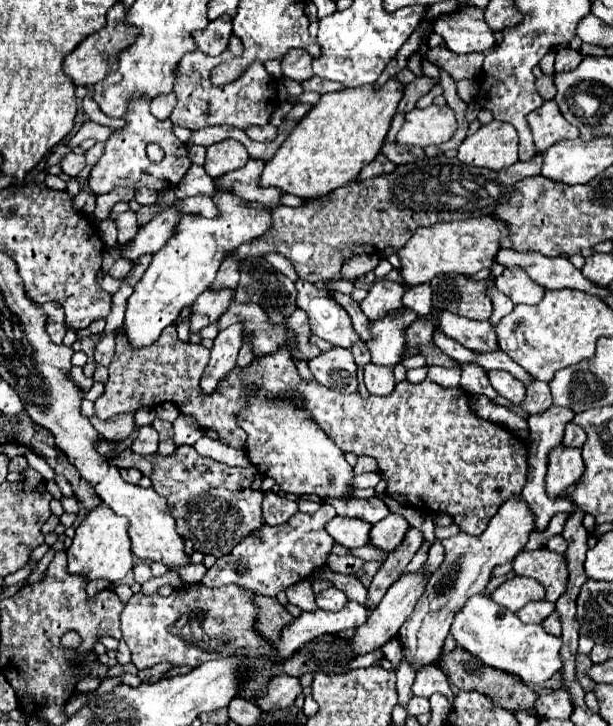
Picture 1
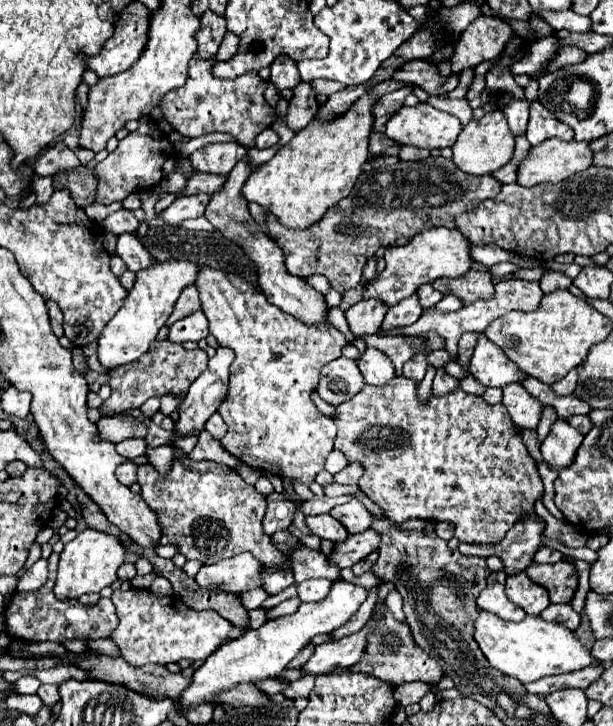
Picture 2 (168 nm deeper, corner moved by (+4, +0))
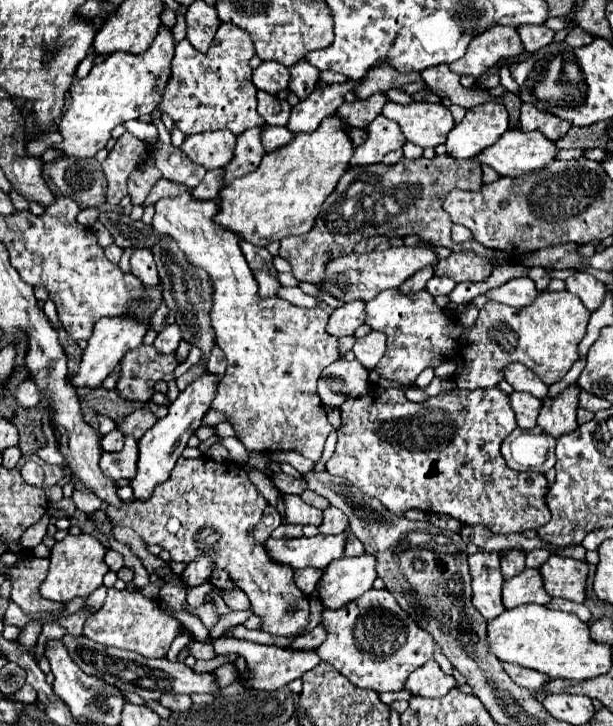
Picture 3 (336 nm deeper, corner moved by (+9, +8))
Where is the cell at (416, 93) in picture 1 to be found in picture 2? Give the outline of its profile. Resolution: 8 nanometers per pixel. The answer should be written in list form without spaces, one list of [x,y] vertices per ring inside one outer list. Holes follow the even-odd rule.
[[[401,87],[389,95],[383,95],[377,105],[373,105],[373,117],[375,117],[375,127],[373,131],[383,131],[385,123],[393,117],[403,107],[403,99],[411,93],[411,87]]]

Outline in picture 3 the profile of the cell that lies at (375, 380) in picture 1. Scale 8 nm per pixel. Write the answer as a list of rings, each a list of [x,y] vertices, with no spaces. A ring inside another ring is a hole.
[[[372,331],[372,333],[368,333],[366,337],[356,339],[352,351],[354,351],[356,359],[358,359],[368,371],[372,371],[372,369],[380,363],[380,359],[384,357],[386,339],[384,339],[384,335],[382,335],[380,331]]]

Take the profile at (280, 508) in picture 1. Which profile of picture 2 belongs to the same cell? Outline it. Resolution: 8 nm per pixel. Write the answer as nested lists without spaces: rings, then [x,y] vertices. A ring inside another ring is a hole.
[[[271,493],[267,497],[267,513],[263,519],[263,531],[265,535],[275,535],[277,531],[287,529],[293,523],[293,513],[295,505],[287,499],[281,499],[281,495]]]

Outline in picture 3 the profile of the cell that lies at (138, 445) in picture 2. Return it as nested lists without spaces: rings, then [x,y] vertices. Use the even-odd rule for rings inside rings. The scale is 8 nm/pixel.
[[[114,429],[102,437],[102,449],[104,451],[120,451],[122,447],[124,447],[124,435],[118,429]]]

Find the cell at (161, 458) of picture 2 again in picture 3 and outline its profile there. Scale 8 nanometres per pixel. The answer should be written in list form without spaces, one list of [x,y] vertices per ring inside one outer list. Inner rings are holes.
[[[206,371],[200,375],[200,379],[192,381],[184,391],[180,391],[178,399],[168,407],[168,415],[164,419],[158,419],[154,427],[150,427],[144,437],[138,441],[140,447],[140,459],[138,459],[138,473],[130,481],[130,487],[134,489],[136,499],[148,499],[152,495],[152,489],[158,483],[164,483],[170,477],[170,471],[174,469],[176,459],[182,455],[188,437],[200,427],[202,417],[210,409],[212,399],[216,397],[216,387],[218,387],[218,375]]]

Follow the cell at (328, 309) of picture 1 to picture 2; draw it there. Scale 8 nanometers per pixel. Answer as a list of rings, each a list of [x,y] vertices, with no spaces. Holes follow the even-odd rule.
[[[245,155],[241,159],[241,163],[237,163],[233,167],[233,171],[227,175],[223,187],[211,197],[207,211],[205,211],[205,217],[225,239],[241,245],[245,255],[249,255],[251,263],[257,269],[257,283],[259,283],[259,287],[265,293],[269,303],[273,303],[275,307],[279,307],[281,311],[285,311],[289,315],[295,315],[297,319],[301,319],[303,323],[309,323],[309,325],[327,321],[327,309],[329,307],[327,307],[323,295],[319,291],[315,291],[313,287],[309,287],[301,277],[287,273],[283,251],[277,247],[275,241],[271,241],[267,235],[261,233],[259,225],[253,221],[253,217],[247,209],[247,203],[241,199],[241,187],[253,171],[255,171],[255,167],[251,167],[249,157]]]

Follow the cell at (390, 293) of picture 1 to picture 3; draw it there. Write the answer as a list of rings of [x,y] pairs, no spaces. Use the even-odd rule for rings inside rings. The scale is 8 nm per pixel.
[[[352,301],[338,307],[328,321],[328,333],[336,337],[354,335],[354,331],[364,325],[364,301]]]

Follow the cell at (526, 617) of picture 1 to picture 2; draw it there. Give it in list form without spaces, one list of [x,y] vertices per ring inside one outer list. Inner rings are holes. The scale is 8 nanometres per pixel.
[[[493,571],[489,575],[487,587],[477,597],[477,605],[505,621],[521,621],[525,617],[525,611],[505,597],[505,571]]]

